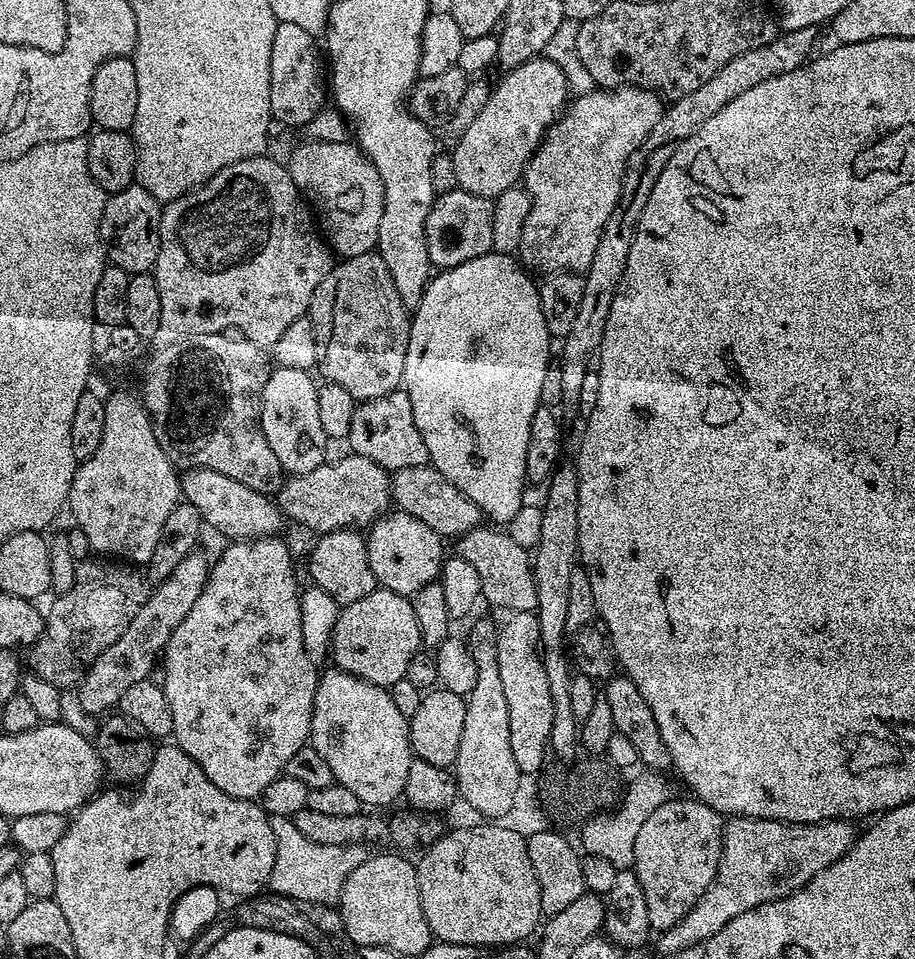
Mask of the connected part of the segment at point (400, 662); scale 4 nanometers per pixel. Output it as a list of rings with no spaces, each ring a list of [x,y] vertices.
[[[377,586],[366,598],[345,604],[339,611],[336,621],[330,624],[333,665],[380,688],[389,689],[394,682],[405,679],[410,662],[422,648],[411,599]]]

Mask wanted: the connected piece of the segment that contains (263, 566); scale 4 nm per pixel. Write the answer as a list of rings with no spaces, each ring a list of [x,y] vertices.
[[[279,535],[264,536],[261,540],[237,540],[227,545],[228,549],[211,565],[208,581],[198,594],[198,602],[194,602],[190,614],[178,622],[178,630],[170,634],[170,642],[164,648],[162,687],[166,694],[166,702],[170,702],[170,718],[172,719],[172,736],[176,747],[182,749],[198,766],[202,766],[202,774],[218,786],[226,794],[239,800],[256,800],[274,782],[274,778],[284,775],[286,762],[298,750],[309,743],[312,735],[312,707],[318,679],[318,664],[311,660],[302,640],[302,618],[300,617],[301,585],[296,585],[296,568],[292,565],[292,552],[280,541]]]

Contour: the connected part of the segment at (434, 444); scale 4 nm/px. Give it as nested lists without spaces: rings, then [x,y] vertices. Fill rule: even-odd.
[[[490,251],[470,262],[462,262],[462,266],[437,271],[428,281],[428,286],[422,294],[422,302],[410,316],[402,388],[410,398],[414,422],[422,434],[422,442],[426,442],[431,467],[437,468],[446,479],[454,482],[454,486],[458,486],[458,490],[462,490],[462,494],[466,494],[466,498],[470,498],[470,502],[474,502],[474,506],[478,506],[481,513],[487,519],[489,516],[492,519],[489,521],[496,526],[507,525],[526,503],[524,488],[526,489],[528,479],[526,446],[530,442],[530,418],[534,418],[534,410],[541,407],[542,382],[546,379],[546,370],[553,359],[551,343],[553,344],[553,341],[546,330],[546,318],[542,318],[542,302],[537,281],[529,275],[515,255],[504,256],[500,252]]]

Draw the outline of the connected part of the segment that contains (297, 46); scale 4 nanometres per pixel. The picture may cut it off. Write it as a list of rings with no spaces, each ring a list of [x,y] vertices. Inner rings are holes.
[[[279,22],[274,30],[274,46],[270,46],[270,110],[272,111],[272,119],[277,125],[289,124],[290,127],[296,128],[299,126],[306,126],[310,118],[314,118],[314,114],[318,114],[321,108],[326,104],[326,76],[320,73],[320,56],[322,60],[322,52],[316,49],[316,43],[318,44],[317,37],[311,36],[310,33],[306,33],[299,26],[294,26],[291,22]]]

